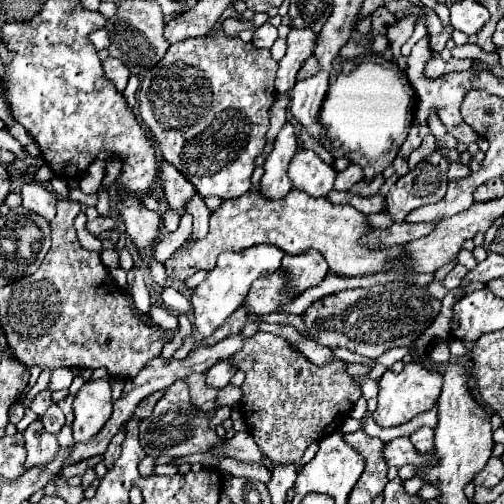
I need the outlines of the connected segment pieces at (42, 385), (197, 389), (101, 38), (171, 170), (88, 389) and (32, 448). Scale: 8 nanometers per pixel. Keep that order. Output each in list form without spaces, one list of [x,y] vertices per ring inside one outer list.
[[[50,370],[41,372],[36,384],[27,393],[27,399],[25,401],[27,407],[29,407],[29,404],[39,392],[47,389],[50,382],[51,374],[52,371]]]
[[[205,373],[189,375],[189,377],[185,377],[185,381],[187,381],[189,389],[191,389],[191,401],[193,401],[193,405],[197,409],[201,409],[201,411],[215,411],[217,409],[215,401],[217,401],[219,389],[209,387],[205,383]]]
[[[106,27],[97,30],[89,35],[90,40],[95,45],[97,51],[108,48],[111,43],[109,32]]]
[[[161,161],[159,177],[163,181],[169,209],[173,209],[177,215],[185,215],[185,203],[197,193],[195,187],[171,163],[165,163],[165,161]]]
[[[107,379],[87,381],[75,397],[73,437],[77,443],[91,441],[111,417],[111,385]]]
[[[39,419],[33,421],[23,431],[23,437],[25,437],[25,451],[27,451],[27,461],[25,461],[27,469],[45,467],[45,463],[51,463],[51,459],[57,459],[59,455],[57,437],[47,433]]]

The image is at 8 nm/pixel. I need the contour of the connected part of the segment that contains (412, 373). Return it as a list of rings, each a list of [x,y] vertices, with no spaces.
[[[411,361],[403,367],[401,373],[395,373],[391,369],[387,369],[379,381],[379,395],[377,395],[377,409],[373,413],[373,419],[379,427],[397,427],[403,425],[407,421],[411,421],[415,415],[429,411],[439,393],[441,393],[441,385],[443,385],[443,377],[437,371],[427,371],[423,369],[421,363]]]

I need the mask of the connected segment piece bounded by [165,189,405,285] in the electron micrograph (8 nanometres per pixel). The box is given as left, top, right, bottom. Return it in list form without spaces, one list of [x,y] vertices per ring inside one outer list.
[[[255,189],[237,199],[223,201],[221,207],[211,213],[207,237],[193,243],[183,243],[183,247],[177,249],[165,263],[167,277],[171,285],[177,285],[181,283],[181,279],[191,277],[195,269],[213,269],[217,257],[223,251],[243,251],[261,243],[275,245],[287,255],[301,255],[307,249],[317,249],[329,263],[331,271],[339,277],[363,277],[389,271],[387,263],[393,263],[393,259],[401,259],[401,255],[405,255],[405,249],[403,245],[387,249],[369,249],[361,245],[357,239],[365,237],[369,231],[375,229],[367,223],[367,217],[351,205],[333,205],[325,197],[315,199],[297,189],[289,191],[289,195],[285,195],[283,199],[269,201]]]

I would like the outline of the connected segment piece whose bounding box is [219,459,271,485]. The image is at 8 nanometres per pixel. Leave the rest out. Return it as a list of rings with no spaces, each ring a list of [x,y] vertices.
[[[223,459],[219,469],[235,475],[235,477],[245,477],[245,479],[257,479],[261,483],[269,483],[271,481],[271,471],[265,465],[259,463],[241,463],[235,459]]]

